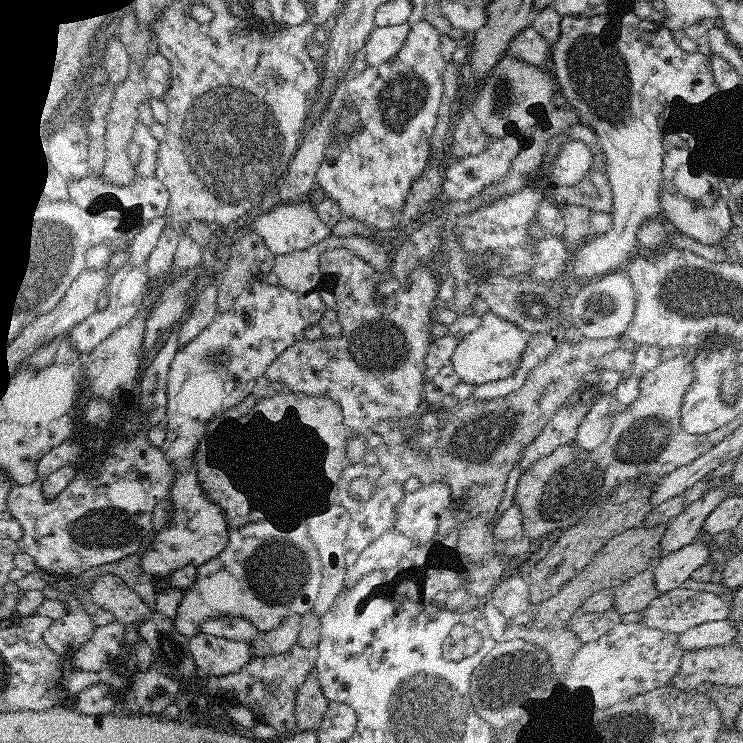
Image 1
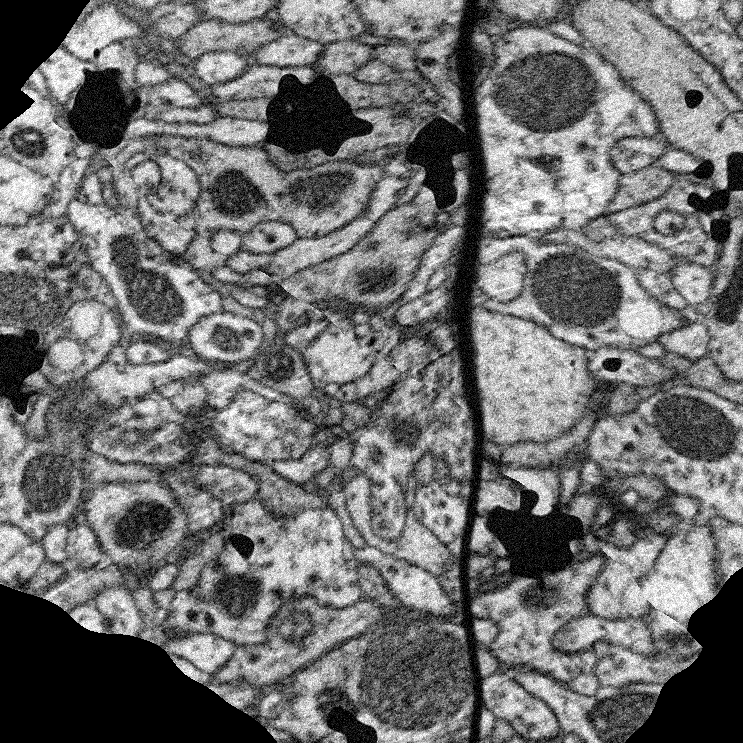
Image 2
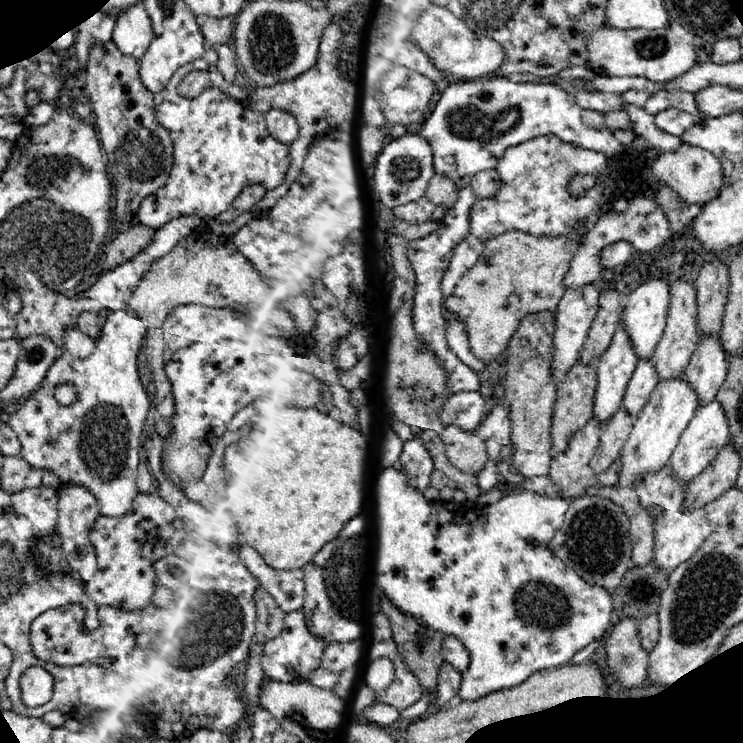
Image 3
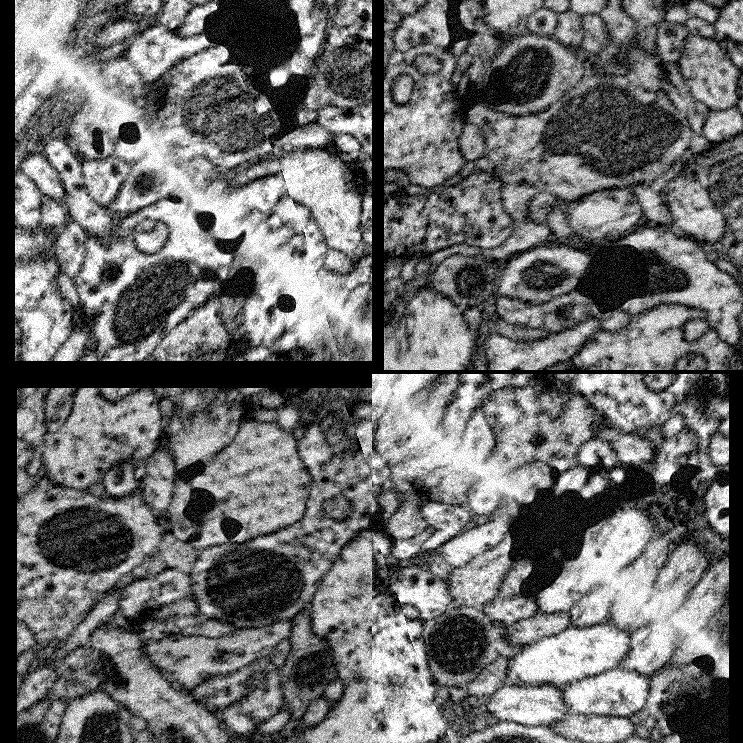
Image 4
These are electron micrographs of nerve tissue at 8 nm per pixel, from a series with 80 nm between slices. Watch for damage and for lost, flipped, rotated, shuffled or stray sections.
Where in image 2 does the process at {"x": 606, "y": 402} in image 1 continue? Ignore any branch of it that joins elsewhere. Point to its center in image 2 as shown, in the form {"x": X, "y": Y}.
{"x": 270, "y": 235}

